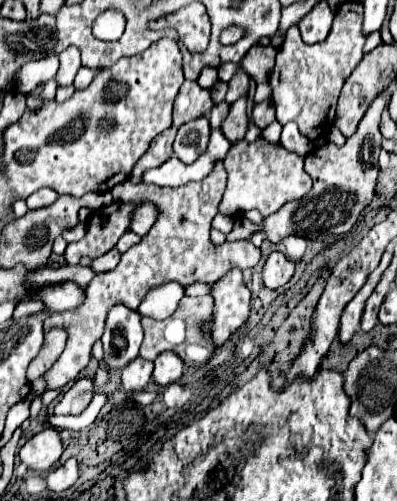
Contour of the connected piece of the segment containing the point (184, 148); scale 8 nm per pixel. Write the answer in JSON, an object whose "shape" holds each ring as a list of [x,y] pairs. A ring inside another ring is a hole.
{"shape":[[[204,116],[186,122],[174,140],[174,156],[180,158],[186,164],[192,164],[200,152],[204,152],[204,146],[208,146],[210,138],[210,126]]]}

